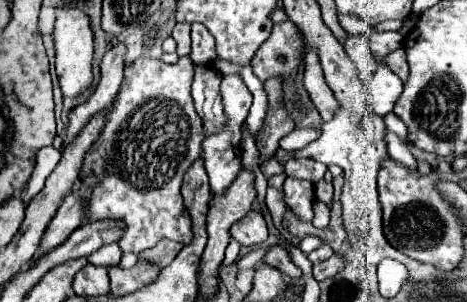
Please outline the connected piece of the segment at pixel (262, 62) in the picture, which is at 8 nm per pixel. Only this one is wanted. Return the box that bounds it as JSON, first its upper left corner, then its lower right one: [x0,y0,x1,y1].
[251,19,305,87]

